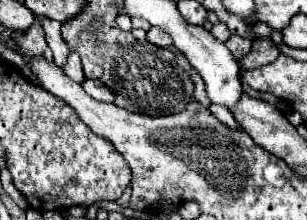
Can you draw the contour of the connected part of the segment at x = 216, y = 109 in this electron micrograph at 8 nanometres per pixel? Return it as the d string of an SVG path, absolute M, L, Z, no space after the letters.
M212 104L212 106L210 106L210 112L212 112L222 124L226 124L226 126L234 126L236 130L242 130L242 126L238 126L238 122L234 122L234 116L230 114L230 110L226 110L226 108L218 106L218 104Z

